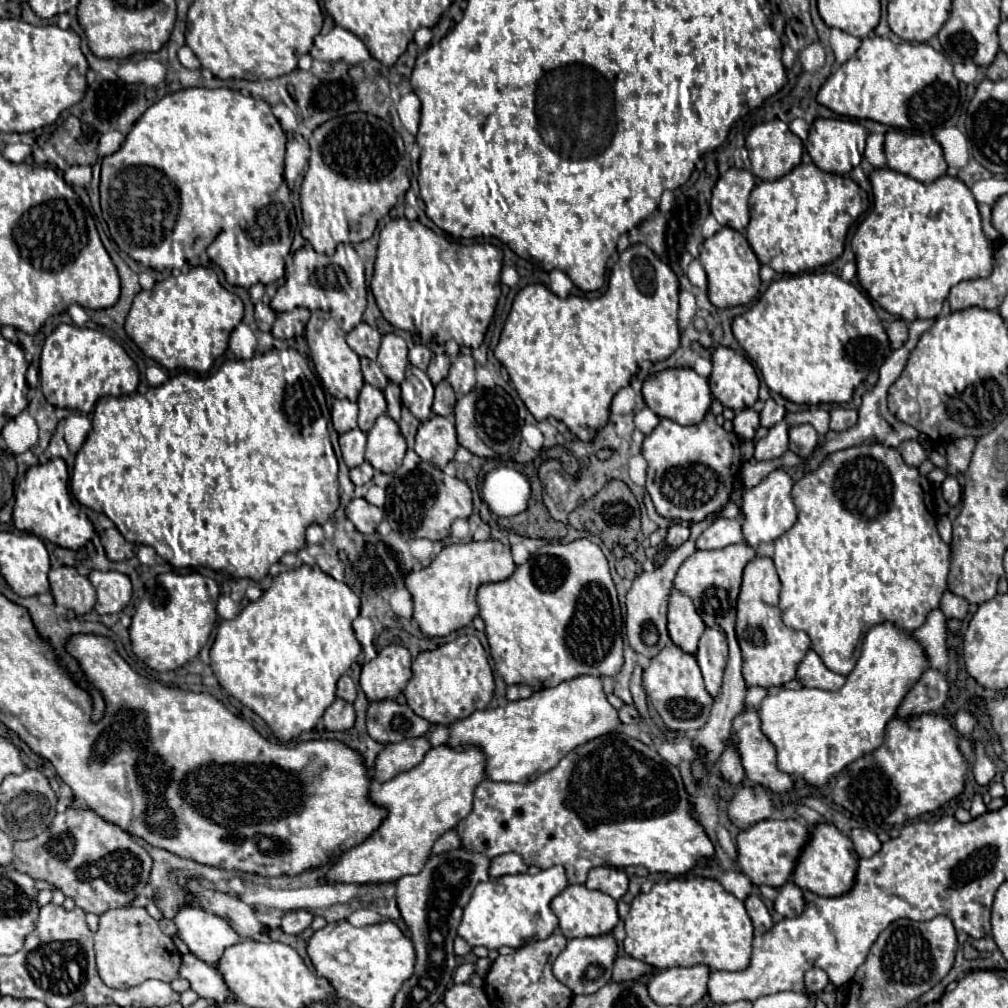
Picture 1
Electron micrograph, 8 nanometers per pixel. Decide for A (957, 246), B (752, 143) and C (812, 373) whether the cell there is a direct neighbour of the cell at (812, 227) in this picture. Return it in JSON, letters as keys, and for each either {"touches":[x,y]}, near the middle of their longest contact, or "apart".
{"A":{"touches":[865,213]},"B":{"touches":[780,176]},"C":{"touches":[797,274]}}

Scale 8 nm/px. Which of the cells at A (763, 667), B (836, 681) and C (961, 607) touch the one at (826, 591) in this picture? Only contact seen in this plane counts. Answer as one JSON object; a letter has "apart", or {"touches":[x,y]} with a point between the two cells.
{"A":{"touches":[780,608]},"B":{"touches":[825,664]},"C":{"touches":[941,598]}}

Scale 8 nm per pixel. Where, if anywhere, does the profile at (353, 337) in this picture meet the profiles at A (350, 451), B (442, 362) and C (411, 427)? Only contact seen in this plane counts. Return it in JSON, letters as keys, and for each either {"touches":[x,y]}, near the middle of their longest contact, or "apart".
{"A":"apart","B":"apart","C":"apart"}

